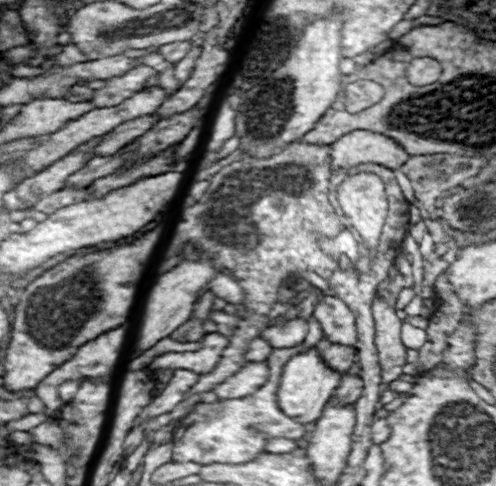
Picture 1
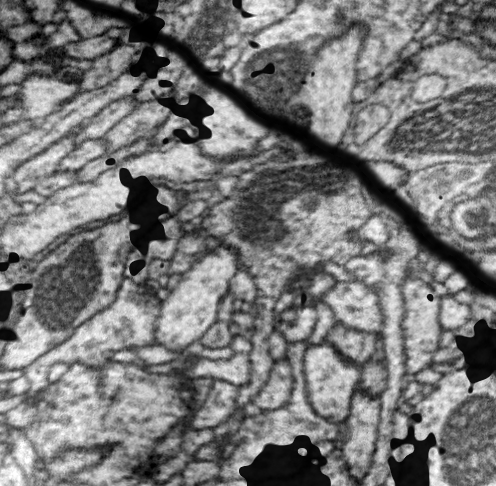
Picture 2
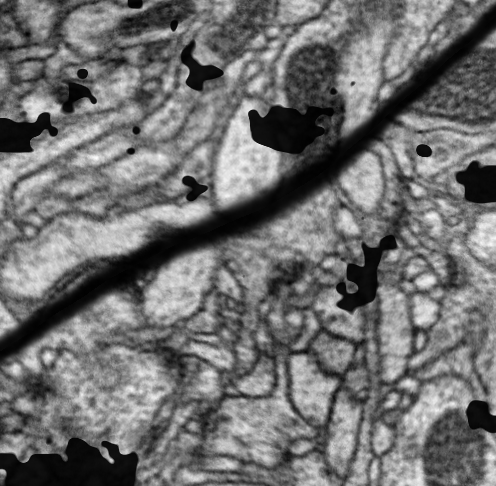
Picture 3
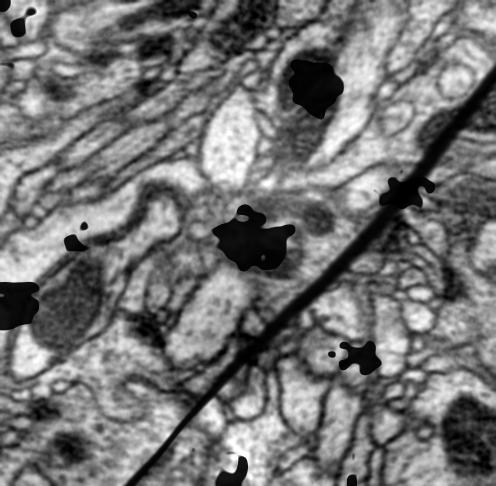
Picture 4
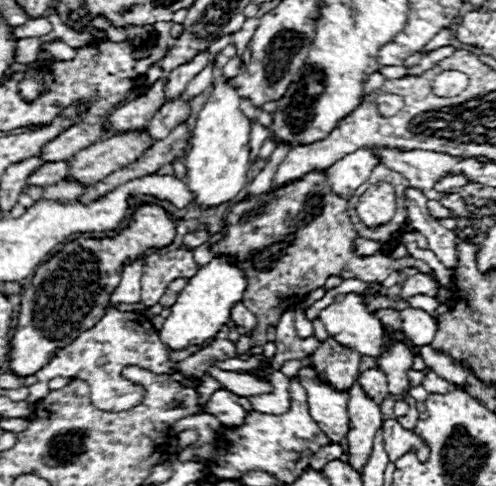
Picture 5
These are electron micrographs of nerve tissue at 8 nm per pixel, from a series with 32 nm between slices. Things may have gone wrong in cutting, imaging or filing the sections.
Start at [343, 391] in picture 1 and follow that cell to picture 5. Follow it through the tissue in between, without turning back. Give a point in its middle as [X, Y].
[375, 383]

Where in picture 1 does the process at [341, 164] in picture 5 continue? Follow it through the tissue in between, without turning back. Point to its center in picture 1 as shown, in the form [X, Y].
[364, 147]

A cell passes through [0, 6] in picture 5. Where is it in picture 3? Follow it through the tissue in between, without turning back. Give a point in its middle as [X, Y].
[6, 35]

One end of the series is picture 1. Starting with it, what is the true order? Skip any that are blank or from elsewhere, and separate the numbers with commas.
1, 2, 3, 4, 5

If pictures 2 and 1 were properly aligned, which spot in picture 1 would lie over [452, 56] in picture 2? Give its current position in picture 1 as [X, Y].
[445, 39]

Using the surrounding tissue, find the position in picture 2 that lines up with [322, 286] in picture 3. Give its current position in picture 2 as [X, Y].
[342, 282]

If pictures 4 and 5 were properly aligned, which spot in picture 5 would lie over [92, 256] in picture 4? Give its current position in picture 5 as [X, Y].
[84, 250]

